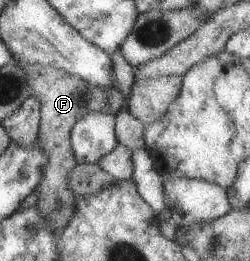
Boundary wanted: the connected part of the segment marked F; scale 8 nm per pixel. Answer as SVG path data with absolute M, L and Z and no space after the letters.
M16 63L27 75L30 94L40 100L40 127L38 136L40 147L47 157L43 169L43 178L35 187L36 209L42 214L48 225L48 231L60 234L73 218L75 201L79 198L70 190L70 172L78 165L71 144L71 131L81 117L86 117L91 111L117 116L118 112L128 106L126 97L119 89L98 87L77 75L69 74L56 66L41 64L27 65Z

